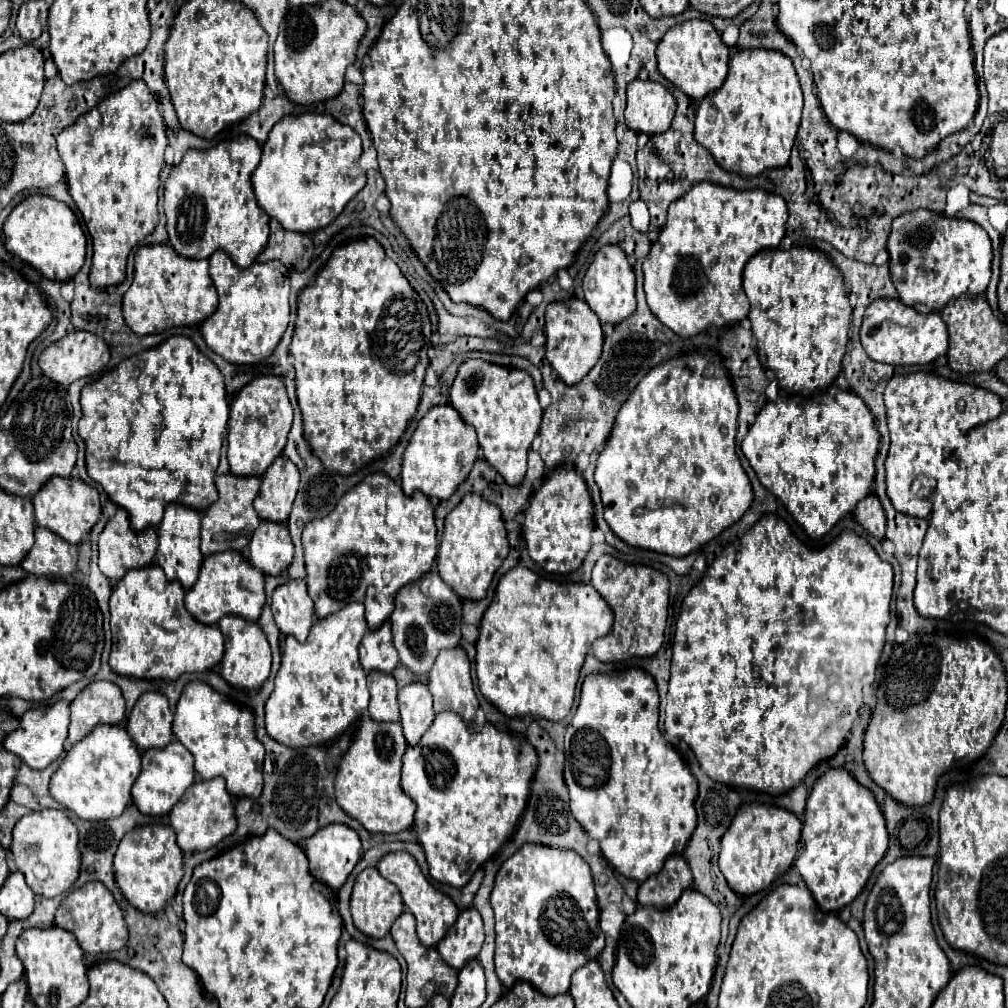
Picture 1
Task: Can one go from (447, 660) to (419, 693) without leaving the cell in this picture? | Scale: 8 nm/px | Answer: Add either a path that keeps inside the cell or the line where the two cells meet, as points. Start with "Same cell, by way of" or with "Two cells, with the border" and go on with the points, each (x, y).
Two cells, with the border (428, 683), (429, 690), (432, 694), (433, 708), (436, 713)

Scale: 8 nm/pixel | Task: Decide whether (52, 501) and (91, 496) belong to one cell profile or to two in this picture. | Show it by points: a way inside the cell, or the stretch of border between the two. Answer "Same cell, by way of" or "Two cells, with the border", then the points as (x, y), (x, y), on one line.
Same cell, by way of (71, 501)

